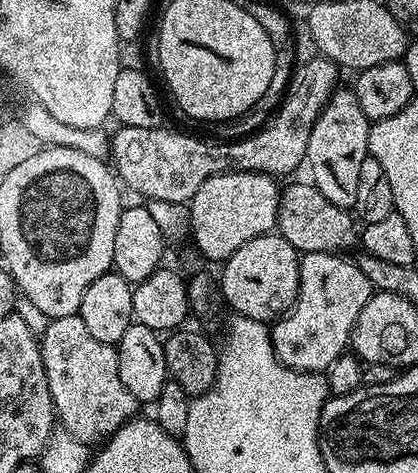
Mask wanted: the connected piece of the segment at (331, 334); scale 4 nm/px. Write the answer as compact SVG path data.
M305 253L299 258L299 294L295 296L295 304L270 326L273 351L279 362L290 369L323 373L329 363L340 357L351 344L351 332L357 323L357 315L361 315L361 307L369 303L373 290L358 264L345 258L337 253Z

